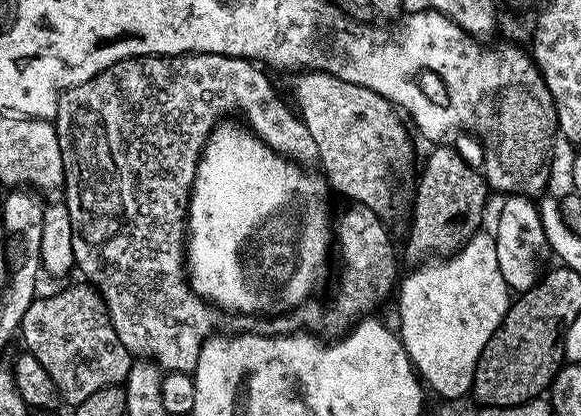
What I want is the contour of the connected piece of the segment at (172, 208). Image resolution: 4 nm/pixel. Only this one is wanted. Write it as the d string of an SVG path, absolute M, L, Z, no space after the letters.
M182 53L179 57L130 57L119 61L113 67L101 71L93 79L81 83L72 89L66 89L57 107L57 115L53 124L59 142L61 143L61 159L63 160L63 189L65 190L65 202L69 211L69 218L73 227L73 255L75 256L76 270L84 273L86 280L95 286L97 292L103 297L107 309L111 313L113 323L121 343L133 355L143 359L150 359L167 373L194 374L195 368L202 355L203 344L207 338L216 332L215 313L208 302L198 297L191 289L189 270L185 264L185 238L187 235L187 208L191 205L191 189L195 186L195 176L199 167L199 157L203 148L207 146L207 140L216 125L220 124L228 116L230 109L240 109L247 116L246 124L250 132L261 138L266 145L270 145L276 153L296 162L311 163L319 156L317 143L313 143L313 135L305 127L303 118L290 104L287 105L279 98L270 79L262 73L256 62L248 61L246 57L226 57L216 53Z

